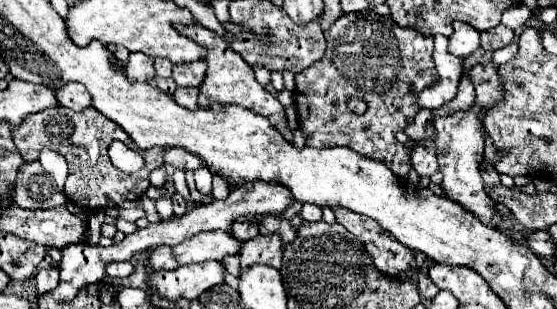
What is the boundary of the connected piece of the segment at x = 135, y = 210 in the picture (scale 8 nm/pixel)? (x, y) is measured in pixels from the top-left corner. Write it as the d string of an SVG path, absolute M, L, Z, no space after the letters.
M125 201L119 207L119 217L127 219L127 221L137 221L137 219L145 217L145 211L141 207L141 201Z

